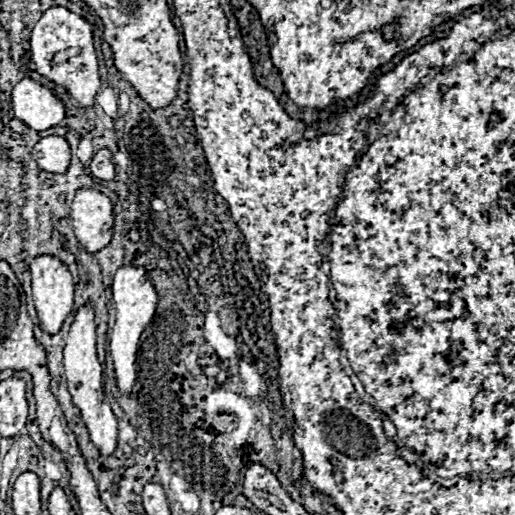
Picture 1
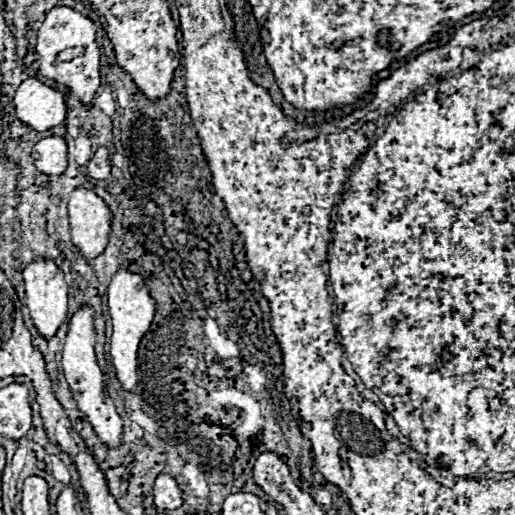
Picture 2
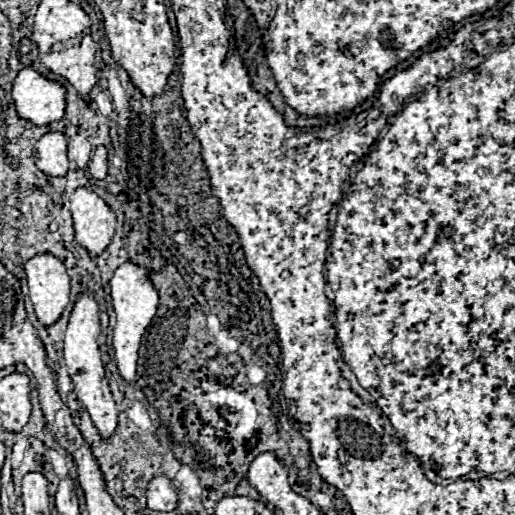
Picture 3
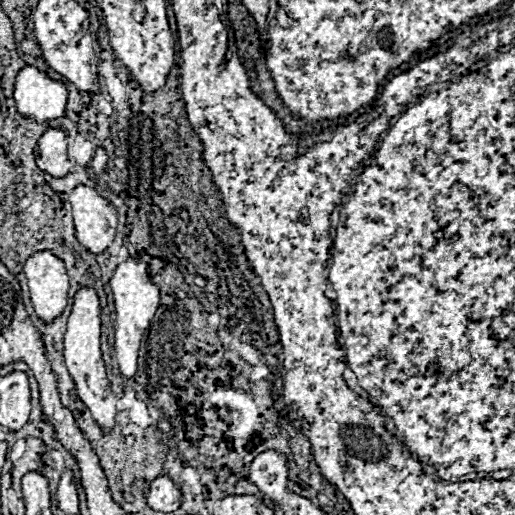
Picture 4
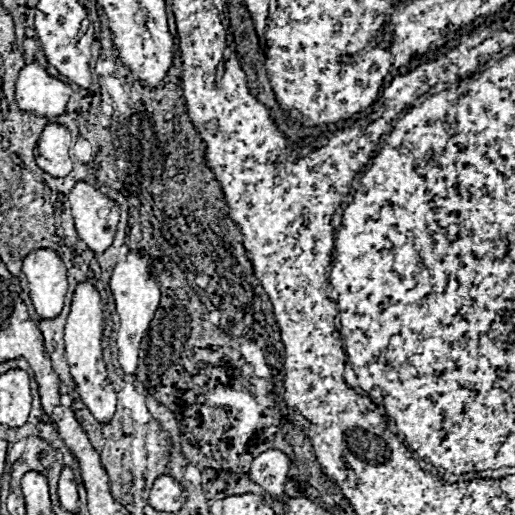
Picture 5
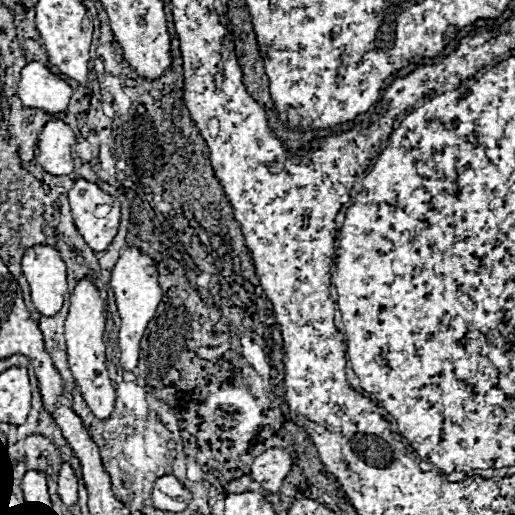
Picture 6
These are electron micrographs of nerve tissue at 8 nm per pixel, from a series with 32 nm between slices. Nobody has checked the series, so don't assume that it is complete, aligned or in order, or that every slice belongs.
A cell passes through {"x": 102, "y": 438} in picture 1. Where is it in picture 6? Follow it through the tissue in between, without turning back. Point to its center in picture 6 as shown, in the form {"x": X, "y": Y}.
{"x": 85, "y": 325}

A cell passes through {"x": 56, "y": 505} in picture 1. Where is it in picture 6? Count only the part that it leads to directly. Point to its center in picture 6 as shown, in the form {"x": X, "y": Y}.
{"x": 68, "y": 485}

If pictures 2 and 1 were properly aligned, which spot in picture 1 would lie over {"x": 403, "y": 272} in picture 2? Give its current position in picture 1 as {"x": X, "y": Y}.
{"x": 410, "y": 273}

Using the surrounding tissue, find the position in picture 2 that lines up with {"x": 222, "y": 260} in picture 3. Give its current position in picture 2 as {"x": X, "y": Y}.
{"x": 223, "y": 262}

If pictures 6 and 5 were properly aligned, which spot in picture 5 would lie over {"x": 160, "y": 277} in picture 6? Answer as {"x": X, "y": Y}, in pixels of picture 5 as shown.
{"x": 160, "y": 277}

